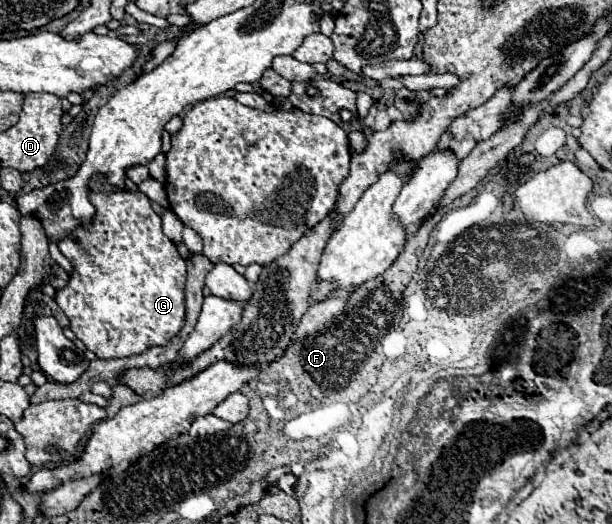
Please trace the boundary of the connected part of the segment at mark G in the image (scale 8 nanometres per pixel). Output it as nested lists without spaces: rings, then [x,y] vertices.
[[[122,189],[110,193],[92,191],[90,203],[96,209],[92,221],[82,223],[58,243],[60,253],[72,263],[74,271],[70,273],[68,283],[56,289],[54,301],[70,319],[74,335],[86,345],[86,349],[96,353],[98,359],[124,359],[140,355],[156,345],[168,345],[184,327],[186,319],[186,261],[176,251],[176,245],[164,235],[160,215],[154,213],[150,199],[144,193]]]

